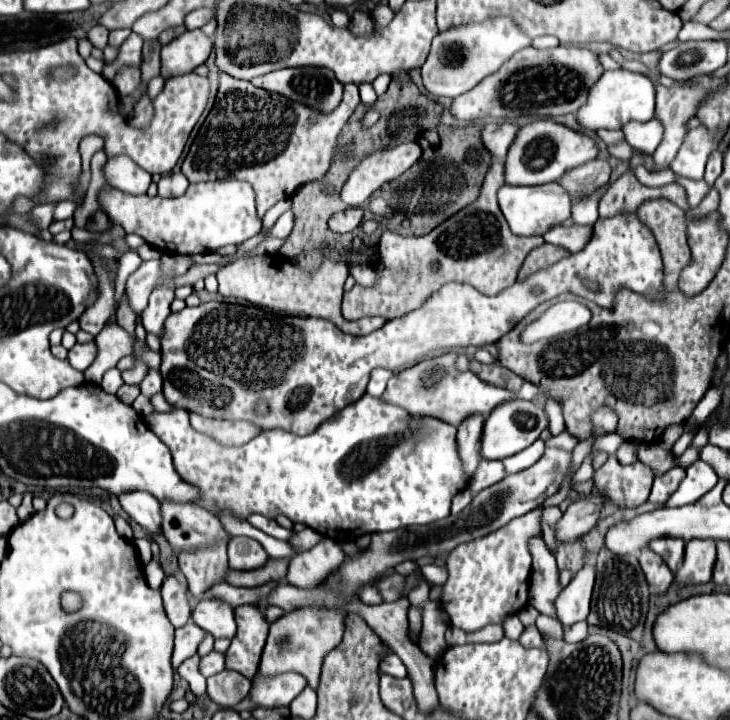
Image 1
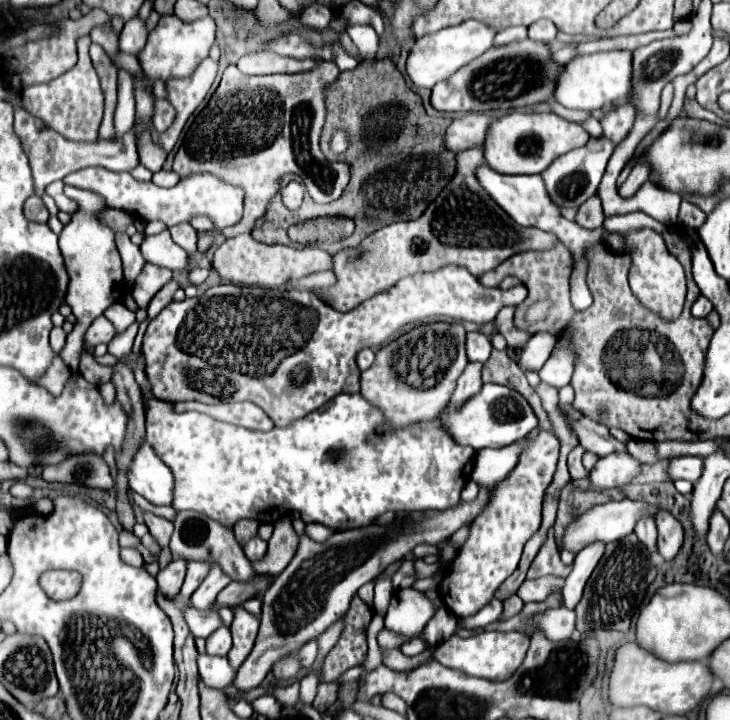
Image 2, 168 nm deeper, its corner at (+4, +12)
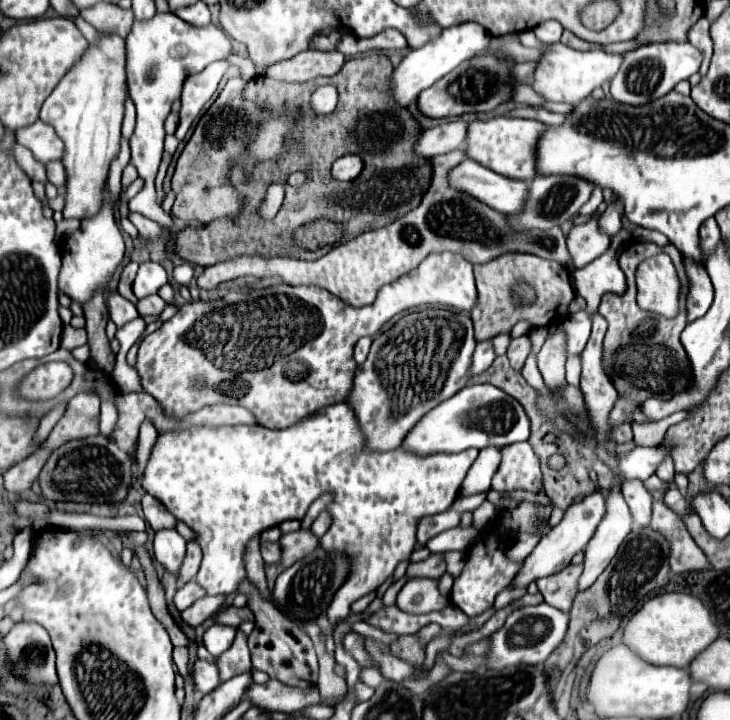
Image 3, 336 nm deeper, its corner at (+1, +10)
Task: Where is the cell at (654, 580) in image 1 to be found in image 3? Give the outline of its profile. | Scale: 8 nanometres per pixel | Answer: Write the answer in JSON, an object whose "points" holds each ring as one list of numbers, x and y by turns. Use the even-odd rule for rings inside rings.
{"points":[[625,482,623,484,623,498,631,510,633,524,637,528,649,528,651,526,651,494,643,486,643,482]]}

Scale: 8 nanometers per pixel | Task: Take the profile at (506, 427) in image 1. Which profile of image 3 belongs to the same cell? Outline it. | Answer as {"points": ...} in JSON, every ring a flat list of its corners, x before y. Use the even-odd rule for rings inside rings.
{"points":[[469,384,453,398,441,402,435,410,427,412,415,430,403,440,403,448,409,448,421,456,435,452,463,452,467,448,509,446,531,436,531,422,523,406,503,390,491,384]]}

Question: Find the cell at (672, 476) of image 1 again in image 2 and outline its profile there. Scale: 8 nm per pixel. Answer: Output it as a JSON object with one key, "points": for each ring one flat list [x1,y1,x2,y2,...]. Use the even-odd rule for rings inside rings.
{"points":[[680,456,680,458,672,458,670,466,668,466,668,474,672,476,672,480,692,480,696,482,696,476,700,476,700,464,704,464,704,458,700,456]]}

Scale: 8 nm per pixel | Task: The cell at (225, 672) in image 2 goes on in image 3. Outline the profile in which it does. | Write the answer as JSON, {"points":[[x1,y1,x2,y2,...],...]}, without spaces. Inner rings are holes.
{"points":[[197,660,193,664,193,678,195,678,195,686,201,694,209,694,211,690,215,690,221,684,217,664,207,662,207,660]]}

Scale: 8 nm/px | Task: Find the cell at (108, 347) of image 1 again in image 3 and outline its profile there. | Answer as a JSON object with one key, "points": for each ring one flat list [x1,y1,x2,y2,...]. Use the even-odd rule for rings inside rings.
{"points":[[117,292,109,296,109,318,115,322,117,328,131,322,131,320,135,320,137,316,139,316,139,312,129,300,125,300]]}

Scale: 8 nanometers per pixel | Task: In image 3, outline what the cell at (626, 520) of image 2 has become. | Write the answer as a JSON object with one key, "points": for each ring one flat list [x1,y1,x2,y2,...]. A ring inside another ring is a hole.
{"points":[[595,492,595,494,587,496,585,500,577,502,575,506,569,506,563,520,555,528,551,528,549,534,545,534,539,540,539,544,533,548,533,552,525,558,523,570,515,576,513,584,515,586,527,586,527,584,531,584,531,582,535,582,535,580,539,580,547,574,555,574,555,572,563,570,575,554,585,550,587,542,593,538,599,522,605,518,605,514,607,514,607,508,605,508,605,500,603,500,601,492]]}

